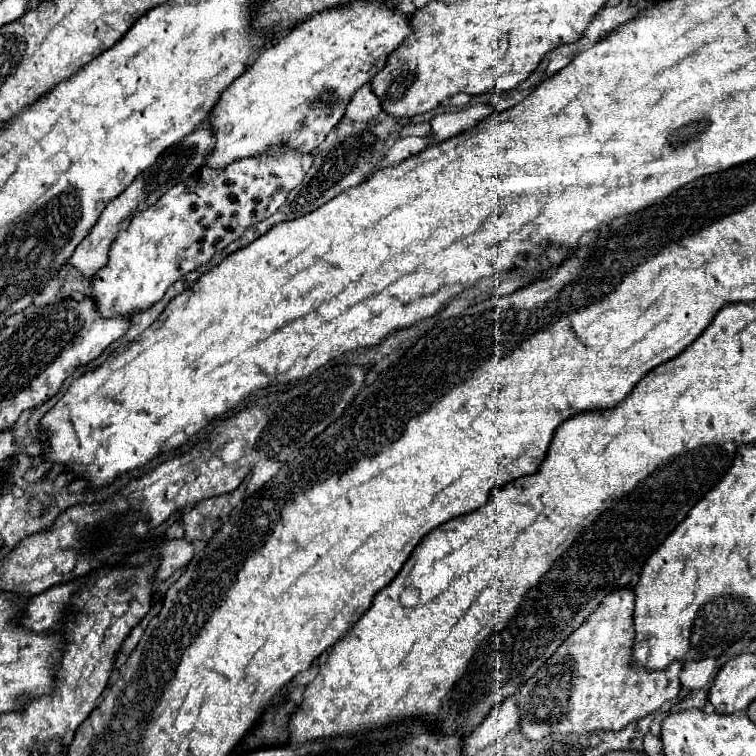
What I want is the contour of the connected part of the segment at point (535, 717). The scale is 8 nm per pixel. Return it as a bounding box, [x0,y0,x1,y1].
[521,588,683,740]

